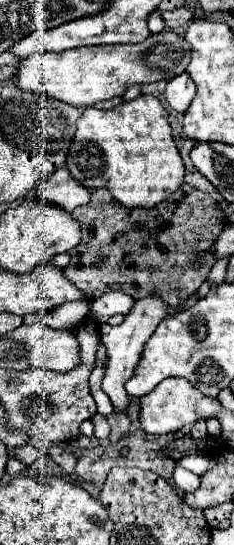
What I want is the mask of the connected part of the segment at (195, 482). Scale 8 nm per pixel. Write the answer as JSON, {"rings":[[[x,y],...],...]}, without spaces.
{"rings":[[[176,468],[174,470],[174,484],[182,490],[182,492],[194,492],[194,490],[198,490],[198,486],[200,486],[200,476],[196,476],[196,474],[192,474],[192,472],[188,472],[188,470],[184,470],[184,468]]]}

